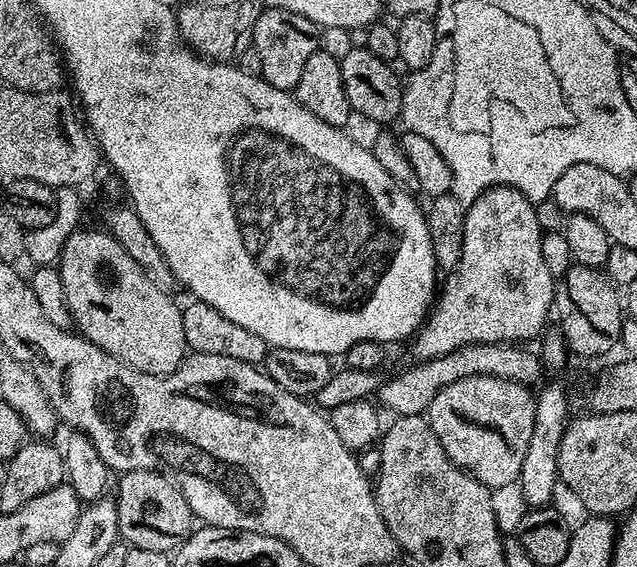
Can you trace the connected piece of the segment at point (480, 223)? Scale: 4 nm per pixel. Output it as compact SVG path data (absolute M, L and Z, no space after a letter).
M490 185L488 189L482 189L481 194L476 197L473 202L469 206L467 206L465 211L465 226L463 227L463 255L459 259L459 263L453 269L448 270L446 279L444 278L443 284L440 286L439 292L435 297L435 304L432 306L431 312L428 317L425 318L424 325L421 326L419 332L412 338L411 346L413 345L413 353L418 362L430 361L431 359L435 359L436 357L442 357L443 355L447 355L451 351L455 351L459 347L463 347L464 345L469 344L469 342L474 341L475 343L529 343L529 340L532 337L540 338L542 336L543 330L546 328L545 320L548 319L549 315L551 317L551 310L554 308L554 294L555 294L555 278L551 275L551 271L547 271L547 263L543 263L543 251L541 250L541 235L542 230L539 225L539 220L536 219L536 207L534 202L528 201L515 185Z

